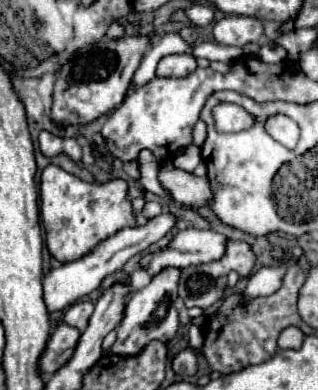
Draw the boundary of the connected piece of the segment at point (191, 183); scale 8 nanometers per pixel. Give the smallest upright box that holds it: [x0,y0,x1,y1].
[159,161,213,209]

